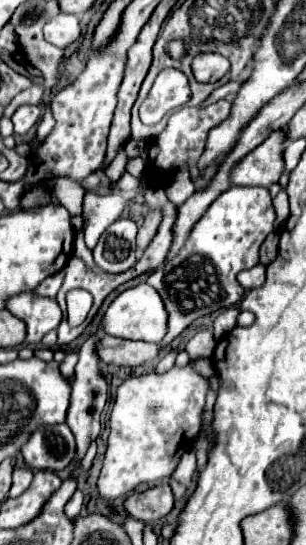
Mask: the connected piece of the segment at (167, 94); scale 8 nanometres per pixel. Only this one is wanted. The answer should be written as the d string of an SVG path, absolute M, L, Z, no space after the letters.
M164 69L156 77L148 97L140 105L140 121L156 125L168 111L182 107L190 101L190 87L184 73L178 69Z

